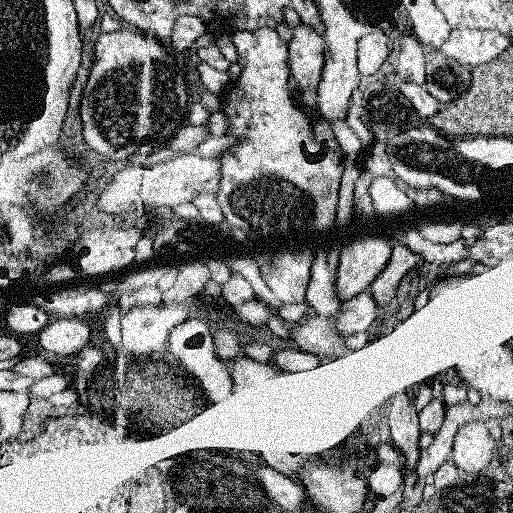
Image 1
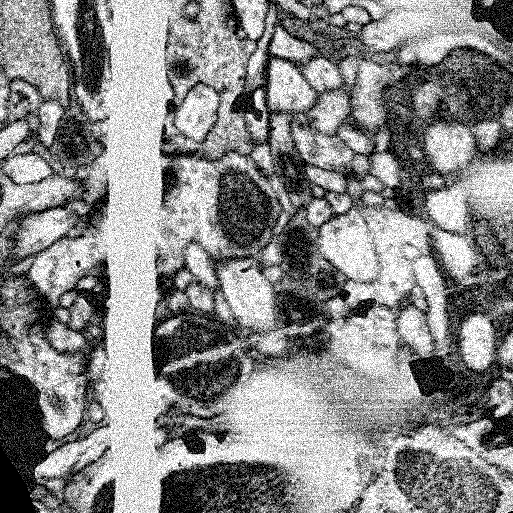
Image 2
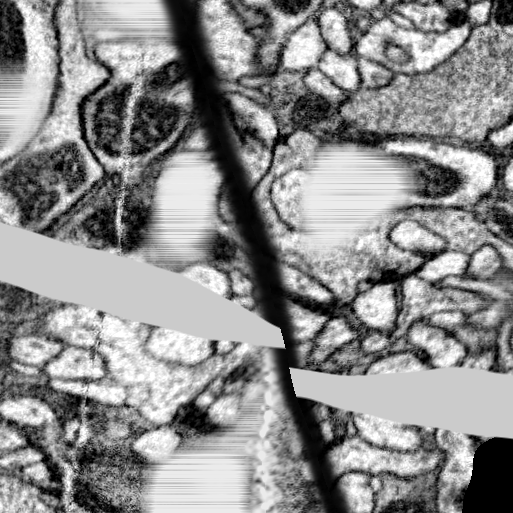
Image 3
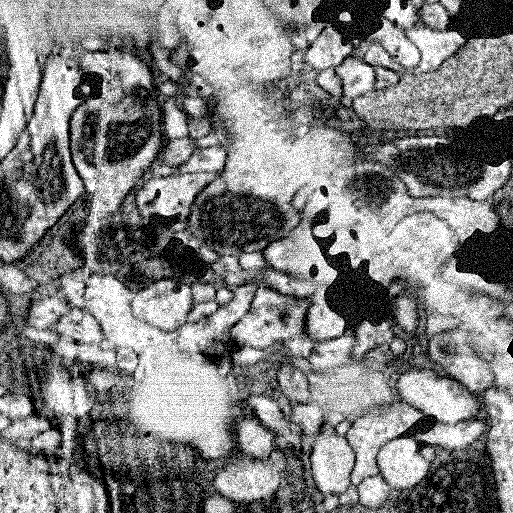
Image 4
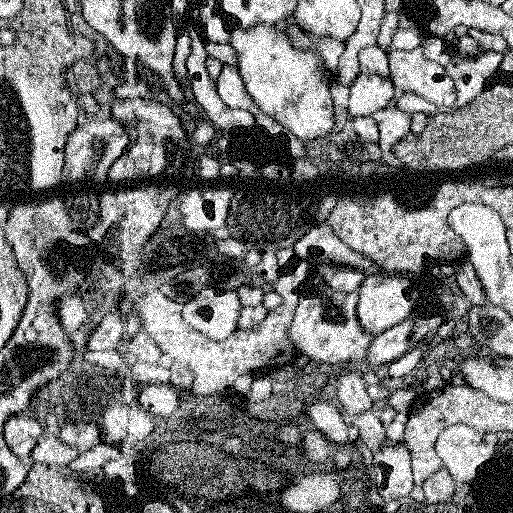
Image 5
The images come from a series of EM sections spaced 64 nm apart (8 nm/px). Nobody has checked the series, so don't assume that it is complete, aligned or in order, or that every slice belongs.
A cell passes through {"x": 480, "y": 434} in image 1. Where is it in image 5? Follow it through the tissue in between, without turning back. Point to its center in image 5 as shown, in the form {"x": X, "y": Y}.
{"x": 465, "y": 455}

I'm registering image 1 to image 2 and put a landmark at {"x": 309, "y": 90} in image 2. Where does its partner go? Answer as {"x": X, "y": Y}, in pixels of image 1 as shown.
{"x": 359, "y": 288}

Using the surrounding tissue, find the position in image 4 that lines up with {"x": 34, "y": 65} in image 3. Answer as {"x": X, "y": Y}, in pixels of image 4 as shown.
{"x": 18, "y": 71}

